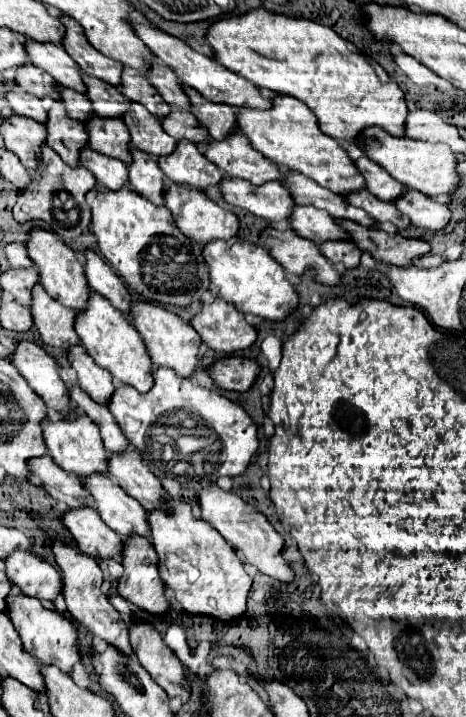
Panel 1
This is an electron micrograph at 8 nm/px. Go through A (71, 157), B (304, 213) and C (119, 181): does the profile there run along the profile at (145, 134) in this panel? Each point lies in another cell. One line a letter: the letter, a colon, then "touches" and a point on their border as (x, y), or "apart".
A: apart
B: apart
C: apart

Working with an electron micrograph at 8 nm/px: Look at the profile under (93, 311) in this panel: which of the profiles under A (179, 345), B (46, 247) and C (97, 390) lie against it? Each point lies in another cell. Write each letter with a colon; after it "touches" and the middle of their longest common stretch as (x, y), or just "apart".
A: touches (143, 340)
B: touches (86, 303)
C: touches (101, 367)

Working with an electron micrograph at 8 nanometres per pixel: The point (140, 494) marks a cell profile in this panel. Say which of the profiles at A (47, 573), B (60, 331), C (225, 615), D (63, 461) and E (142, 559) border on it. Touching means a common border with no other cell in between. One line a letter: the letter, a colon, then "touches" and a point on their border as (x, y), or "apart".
A: apart
B: apart
C: touches (158, 505)
D: touches (107, 465)
E: apart

